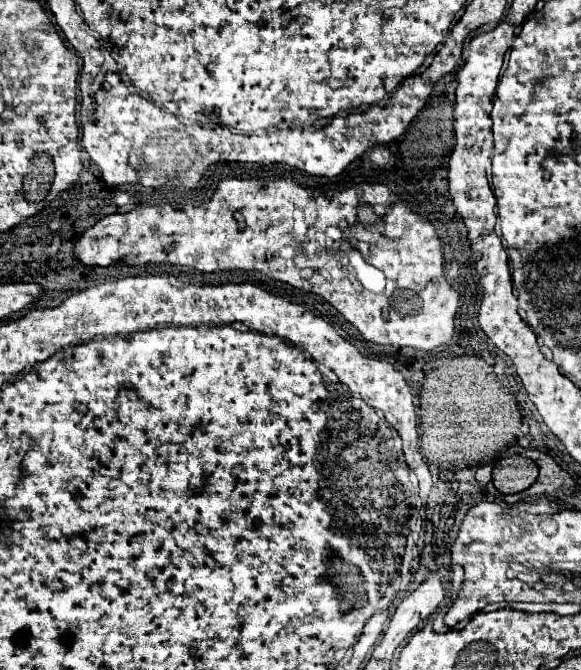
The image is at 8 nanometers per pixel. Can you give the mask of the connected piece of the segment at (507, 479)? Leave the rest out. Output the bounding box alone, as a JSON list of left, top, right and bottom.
[493,455,537,493]

